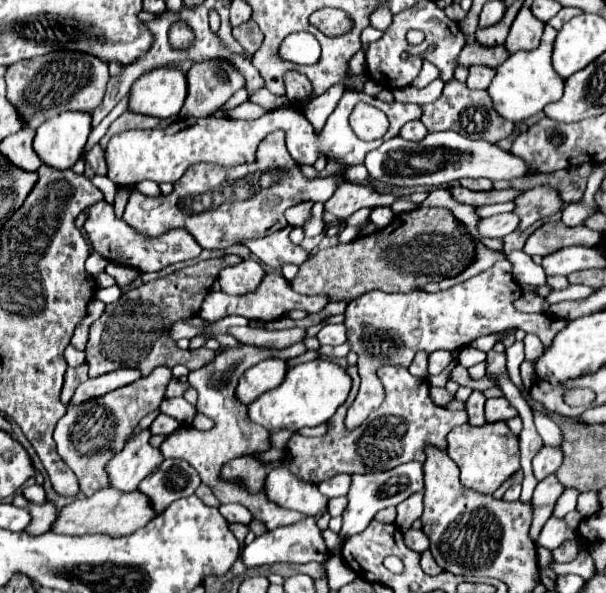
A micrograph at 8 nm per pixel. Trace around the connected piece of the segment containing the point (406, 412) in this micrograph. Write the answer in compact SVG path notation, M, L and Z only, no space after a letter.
M347 366L345 370L347 370L347 374L351 374L353 388L351 388L347 402L343 402L343 406L339 406L339 410L331 418L329 430L325 436L305 438L301 434L293 434L291 440L287 442L287 454L275 462L261 462L253 456L233 458L231 462L223 464L221 478L227 482L241 484L245 490L255 494L263 488L267 474L275 468L281 468L281 466L287 468L299 480L311 482L311 484L321 484L323 480L327 480L339 472L345 472L345 474L383 472L383 470L391 470L391 468L411 462L411 460L425 462L425 452L423 452L425 444L435 444L445 450L447 448L445 436L449 434L449 430L467 422L465 410L451 412L451 410L445 410L445 408L435 406L431 402L429 382L425 378L421 378L421 380L415 378L403 366L383 366L383 370L379 370L379 378L383 384L389 384L389 400L385 400L383 406L379 406L379 410L373 412L373 418L367 418L359 428L347 430L343 420L347 414L347 408L351 406L351 402L355 400L357 392L359 392L361 378L357 372L357 366Z

